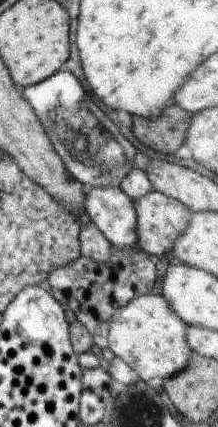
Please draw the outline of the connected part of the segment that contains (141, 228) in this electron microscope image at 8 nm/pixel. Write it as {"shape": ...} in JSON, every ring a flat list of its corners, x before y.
{"shape":[[152,189,140,200,133,202,137,213,137,234,139,247,146,254,156,255,159,258,169,256,174,247,174,241,183,234,190,221,192,211,177,199,168,197]]}

